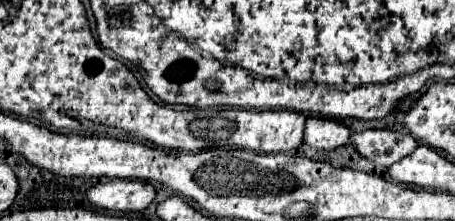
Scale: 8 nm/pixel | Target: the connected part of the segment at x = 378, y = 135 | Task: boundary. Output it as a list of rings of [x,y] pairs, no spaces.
[[[368,129],[352,133],[350,143],[362,157],[384,167],[398,163],[398,159],[404,159],[420,145],[412,135],[388,129]]]

